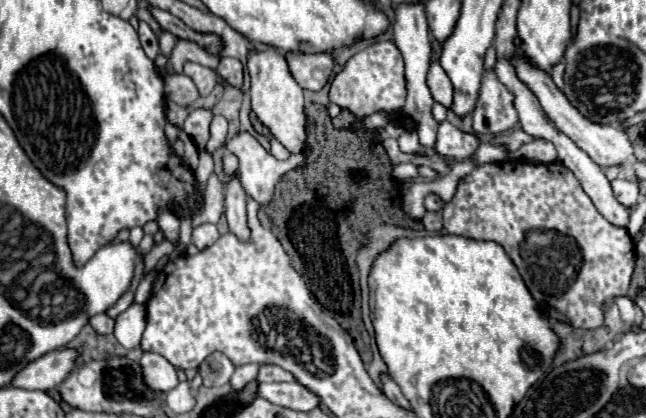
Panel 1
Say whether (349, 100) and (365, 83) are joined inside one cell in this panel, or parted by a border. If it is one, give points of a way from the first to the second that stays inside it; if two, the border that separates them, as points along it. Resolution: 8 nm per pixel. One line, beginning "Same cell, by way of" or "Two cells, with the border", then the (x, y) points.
Same cell, by way of (358, 93)

